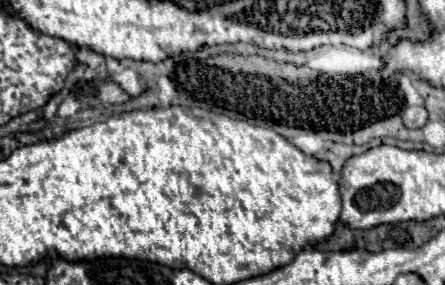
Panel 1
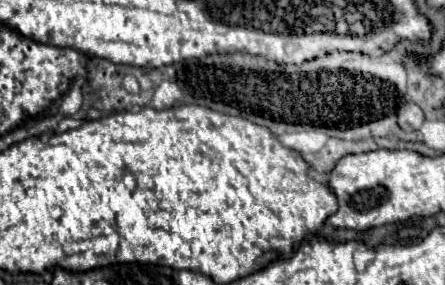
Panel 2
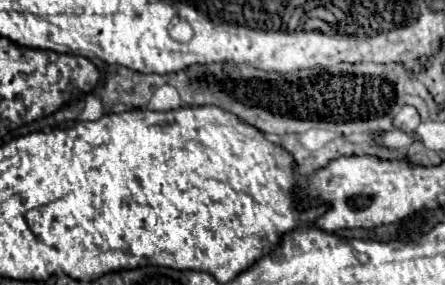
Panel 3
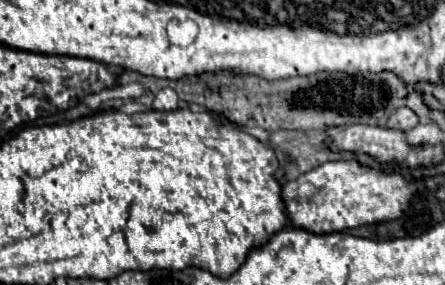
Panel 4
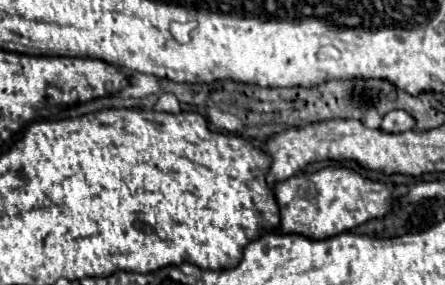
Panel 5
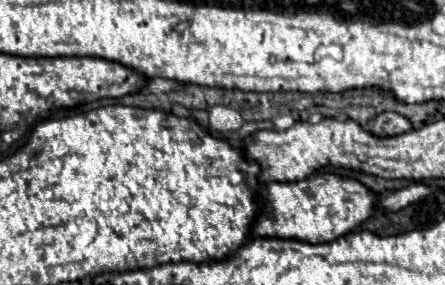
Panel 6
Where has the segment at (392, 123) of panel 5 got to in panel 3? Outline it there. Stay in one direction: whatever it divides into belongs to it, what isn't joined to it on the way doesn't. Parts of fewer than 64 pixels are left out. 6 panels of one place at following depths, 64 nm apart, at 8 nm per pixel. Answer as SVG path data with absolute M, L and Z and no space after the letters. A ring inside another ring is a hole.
M402 106L400 112L394 116L394 126L404 132L414 132L420 122L420 114L414 106Z

